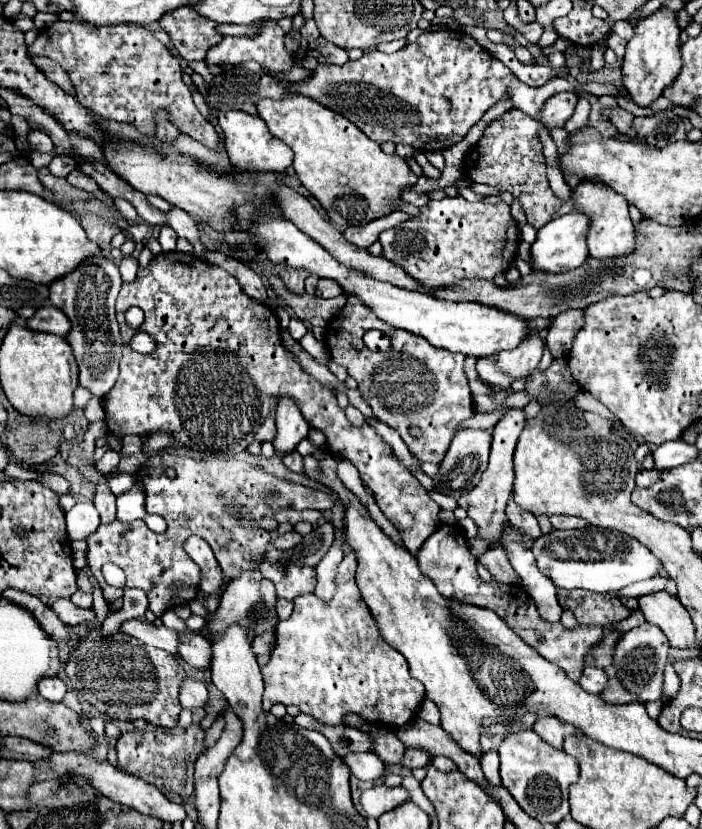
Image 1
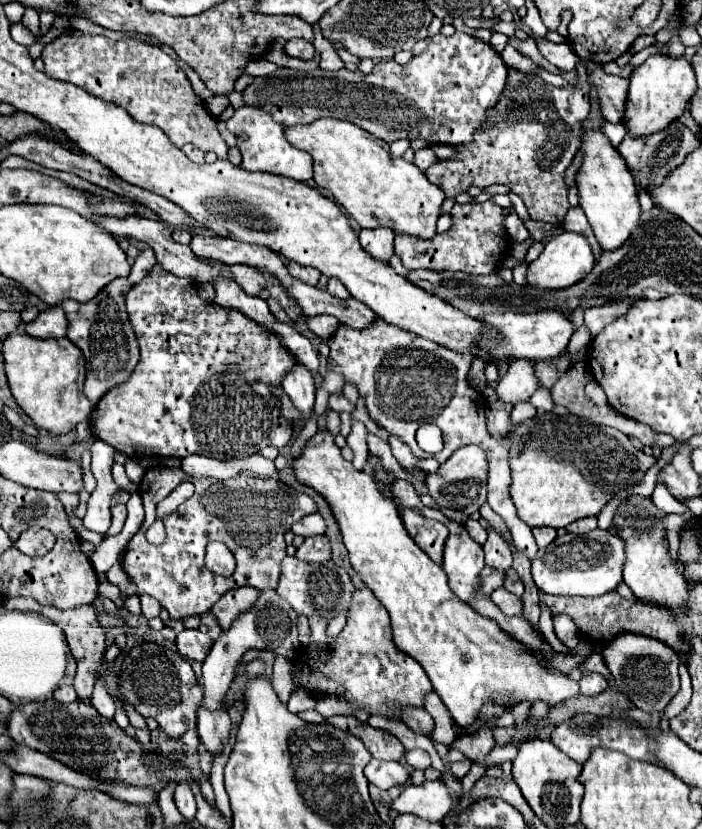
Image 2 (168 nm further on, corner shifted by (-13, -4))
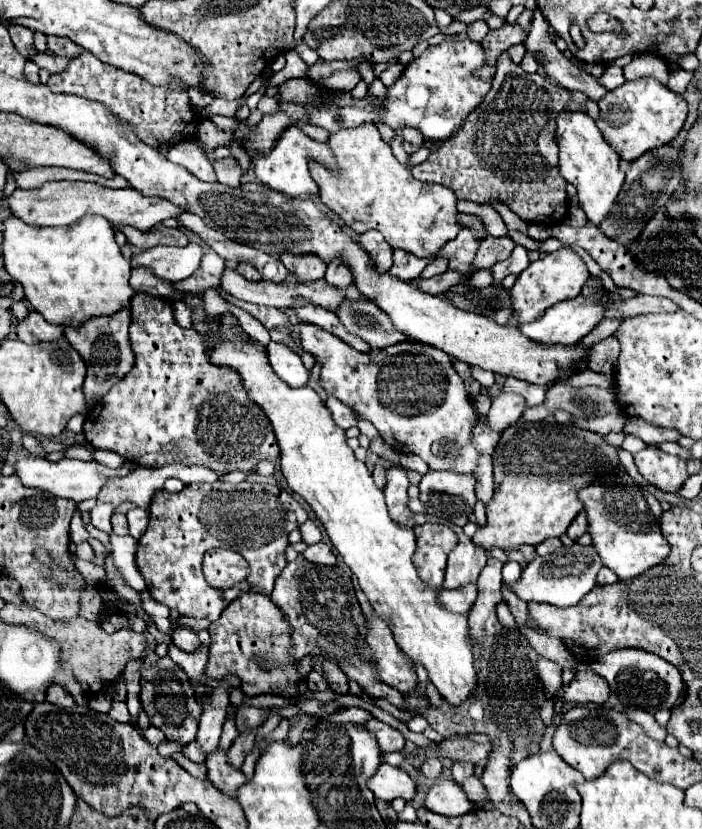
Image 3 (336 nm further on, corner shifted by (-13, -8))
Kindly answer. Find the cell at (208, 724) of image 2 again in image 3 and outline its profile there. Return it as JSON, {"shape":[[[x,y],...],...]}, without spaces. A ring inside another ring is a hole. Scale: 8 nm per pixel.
{"shape":[[[218,749],[206,759],[206,767],[208,767],[208,779],[212,781],[212,785],[216,785],[216,789],[228,797],[236,797],[236,787],[246,783],[246,777],[242,775],[242,771],[230,767],[226,753]]]}

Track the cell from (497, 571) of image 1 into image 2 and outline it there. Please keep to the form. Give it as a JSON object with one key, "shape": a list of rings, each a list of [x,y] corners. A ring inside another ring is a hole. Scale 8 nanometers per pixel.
{"shape":[[[484,567],[480,573],[480,579],[482,579],[480,593],[490,595],[494,589],[498,589],[504,583],[504,577],[506,577],[504,571],[492,571],[492,567]]]}

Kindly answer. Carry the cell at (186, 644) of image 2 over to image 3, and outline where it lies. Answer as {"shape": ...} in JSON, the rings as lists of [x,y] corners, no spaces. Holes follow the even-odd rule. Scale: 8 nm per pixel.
{"shape":[[[176,627],[172,631],[172,641],[176,643],[178,649],[188,651],[188,653],[192,653],[192,651],[196,651],[200,647],[198,635],[192,629],[188,629],[188,627]]]}

